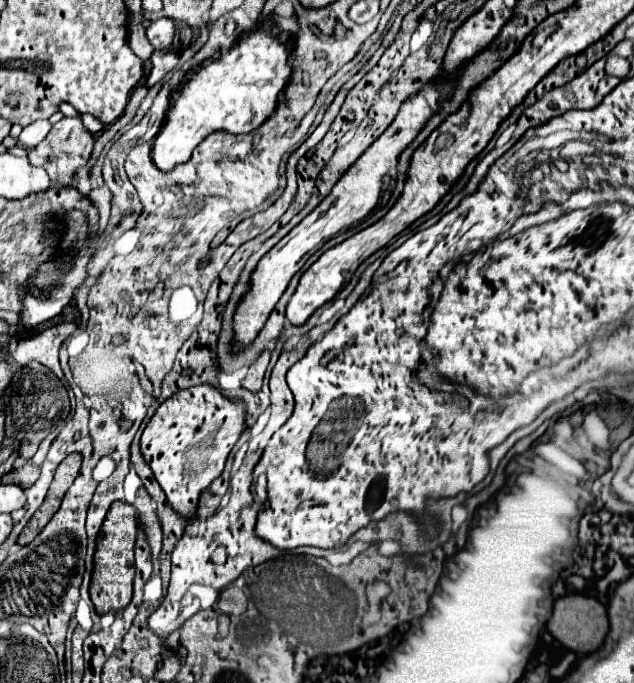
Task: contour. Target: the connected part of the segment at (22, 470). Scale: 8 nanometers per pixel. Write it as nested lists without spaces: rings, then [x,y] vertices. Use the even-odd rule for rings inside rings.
[[[27,461],[19,469],[13,469],[9,475],[5,475],[3,481],[17,483],[21,489],[27,489],[27,487],[31,487],[37,481],[37,477],[39,477],[39,469]]]

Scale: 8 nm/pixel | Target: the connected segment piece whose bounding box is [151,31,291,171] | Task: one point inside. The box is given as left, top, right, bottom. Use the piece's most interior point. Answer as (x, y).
(237, 92)

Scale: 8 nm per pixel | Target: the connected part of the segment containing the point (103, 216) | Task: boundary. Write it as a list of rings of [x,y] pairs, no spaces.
[[[97,187],[97,189],[93,189],[91,193],[89,193],[89,197],[91,197],[91,201],[97,205],[97,209],[99,209],[99,235],[97,237],[101,237],[101,233],[105,231],[105,227],[107,227],[107,223],[109,223],[109,217],[111,217],[111,201],[113,201],[113,193],[109,191],[109,187]]]

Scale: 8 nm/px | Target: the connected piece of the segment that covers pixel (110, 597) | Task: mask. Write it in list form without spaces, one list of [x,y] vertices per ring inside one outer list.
[[[113,503],[101,531],[97,535],[97,549],[93,559],[93,577],[91,577],[91,601],[95,605],[95,611],[99,615],[105,615],[107,611],[123,609],[127,603],[131,603],[133,593],[133,549],[135,549],[135,537],[137,537],[137,511],[129,503]]]

